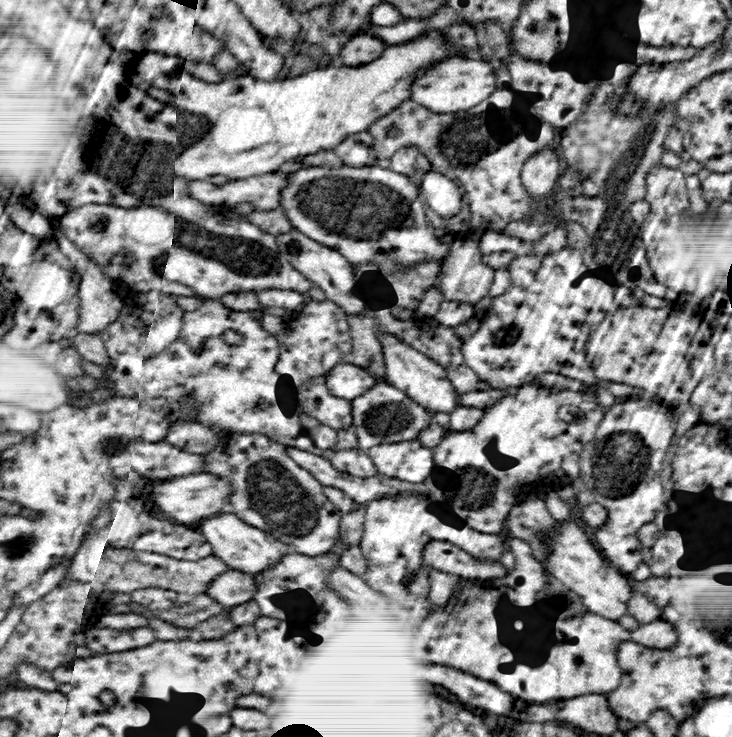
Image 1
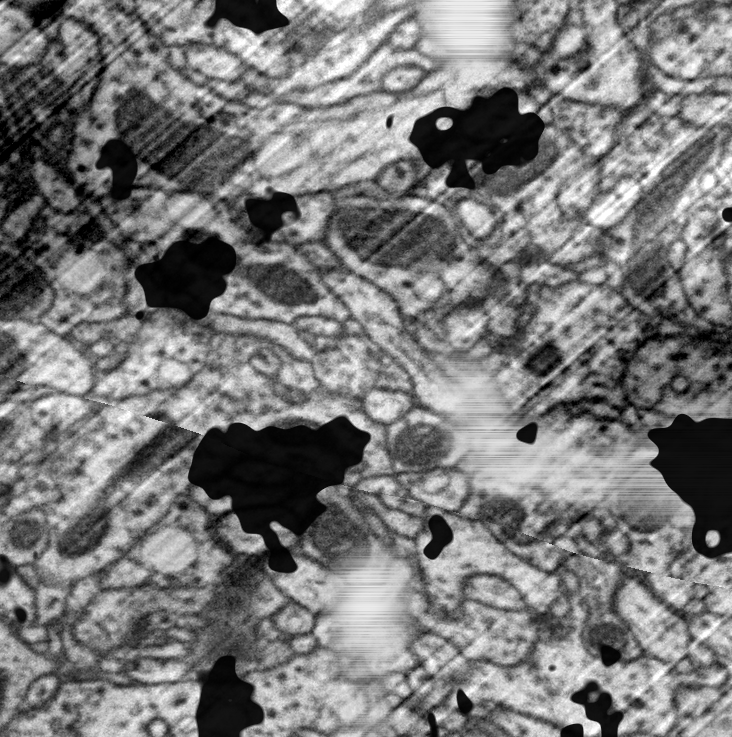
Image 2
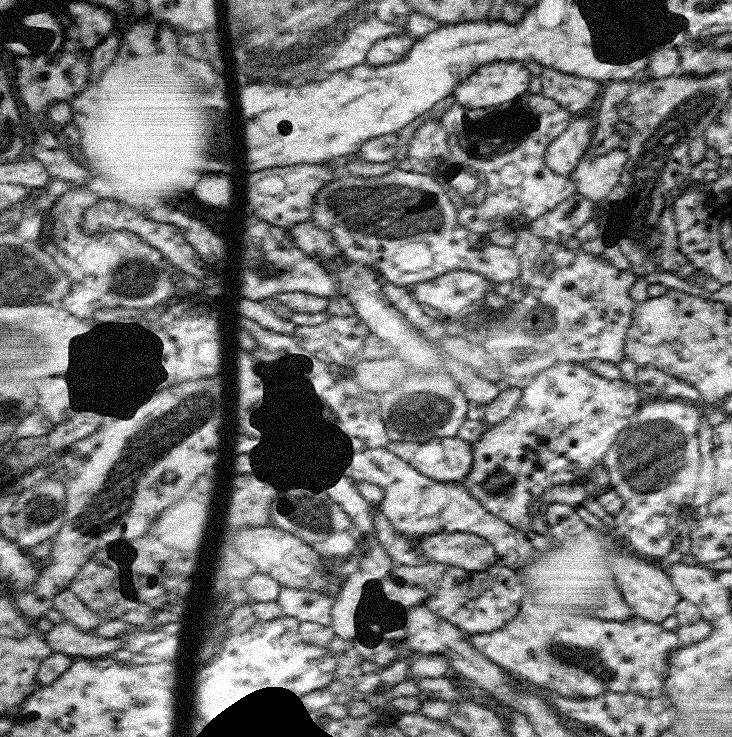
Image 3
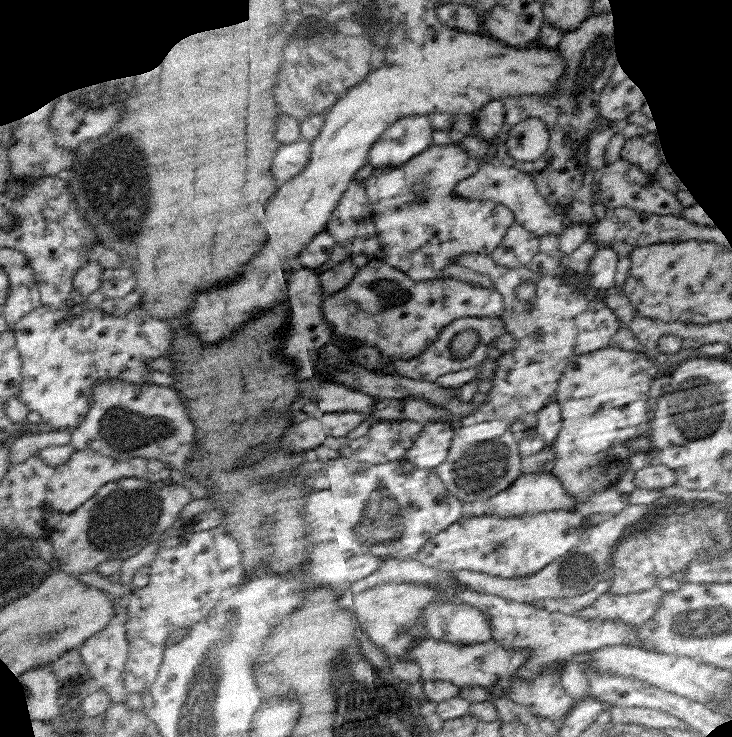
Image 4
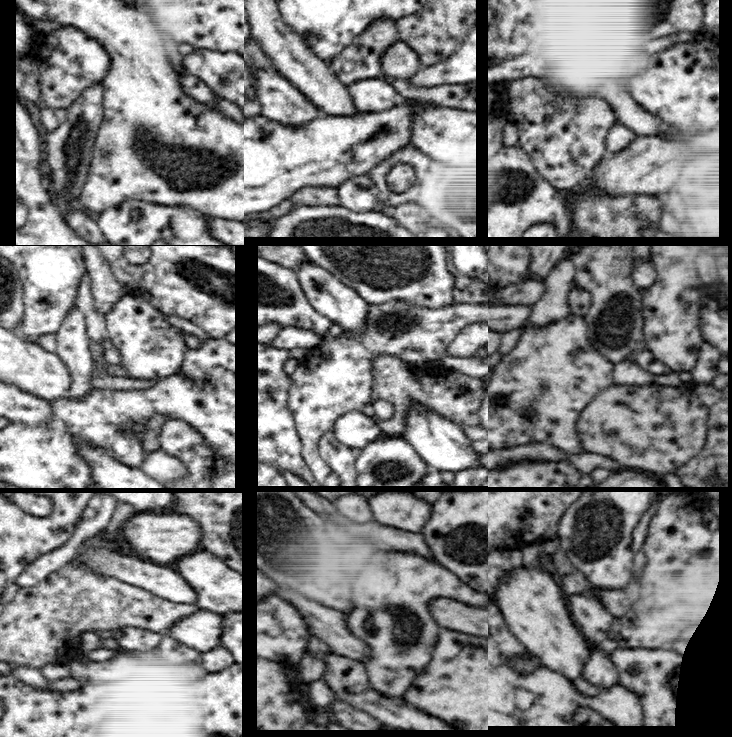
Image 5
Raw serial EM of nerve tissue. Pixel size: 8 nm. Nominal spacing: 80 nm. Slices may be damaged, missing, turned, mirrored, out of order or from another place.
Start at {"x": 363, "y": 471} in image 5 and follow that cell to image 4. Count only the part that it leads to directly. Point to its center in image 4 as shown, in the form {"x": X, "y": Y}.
{"x": 567, "y": 320}

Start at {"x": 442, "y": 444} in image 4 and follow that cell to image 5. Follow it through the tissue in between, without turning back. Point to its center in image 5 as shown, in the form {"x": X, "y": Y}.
{"x": 356, "y": 430}

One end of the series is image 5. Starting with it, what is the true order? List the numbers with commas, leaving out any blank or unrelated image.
5, 1, 2, 3, 4

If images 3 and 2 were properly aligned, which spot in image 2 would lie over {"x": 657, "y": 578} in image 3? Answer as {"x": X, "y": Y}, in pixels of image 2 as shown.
{"x": 676, "y": 625}

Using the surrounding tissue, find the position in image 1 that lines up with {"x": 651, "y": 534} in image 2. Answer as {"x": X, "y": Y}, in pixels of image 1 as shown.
{"x": 622, "y": 503}

